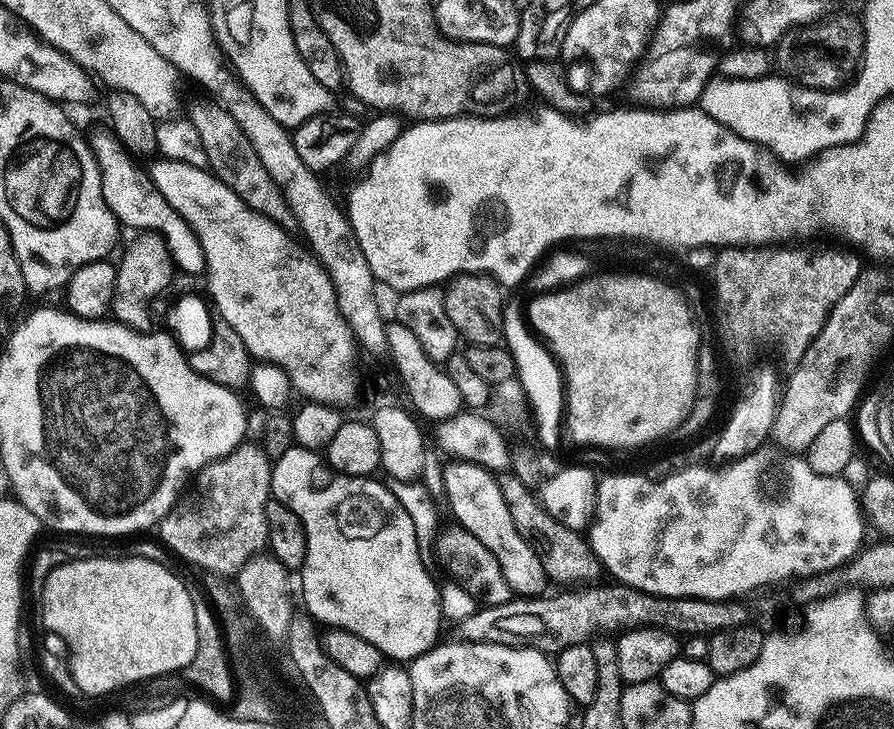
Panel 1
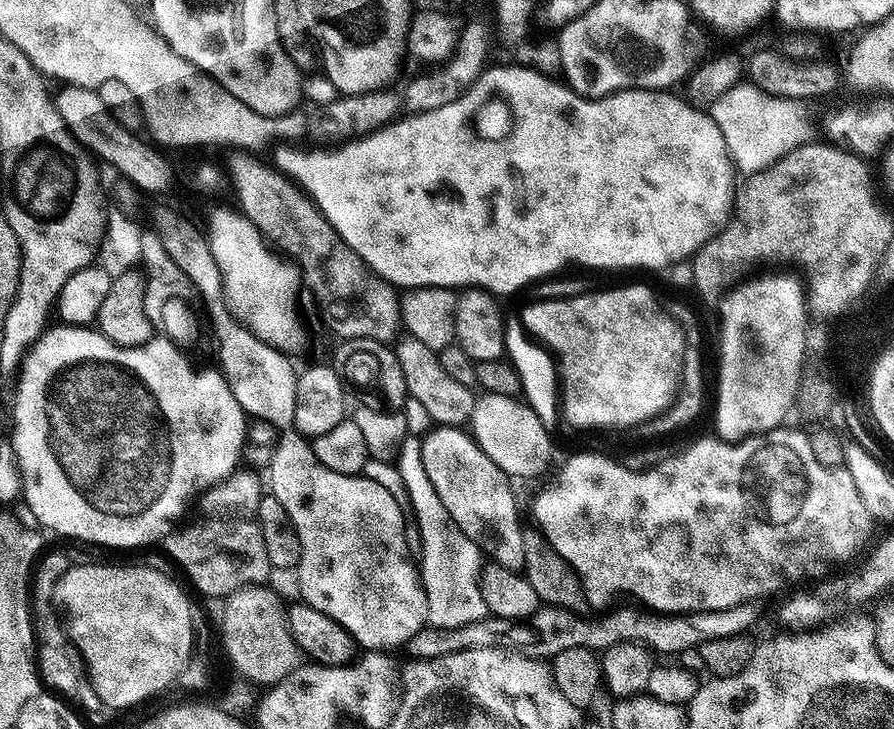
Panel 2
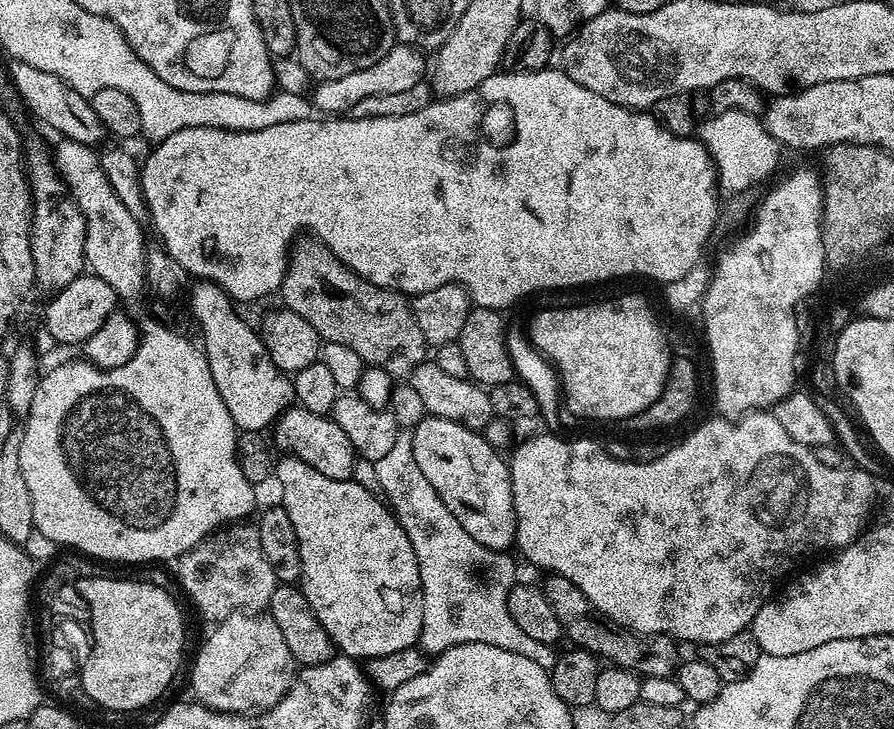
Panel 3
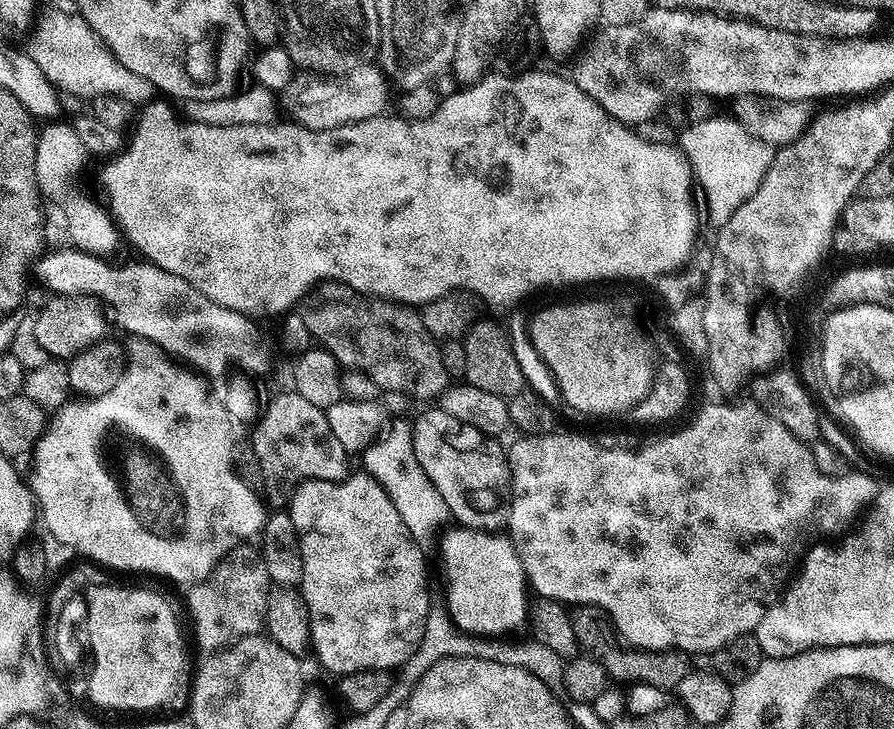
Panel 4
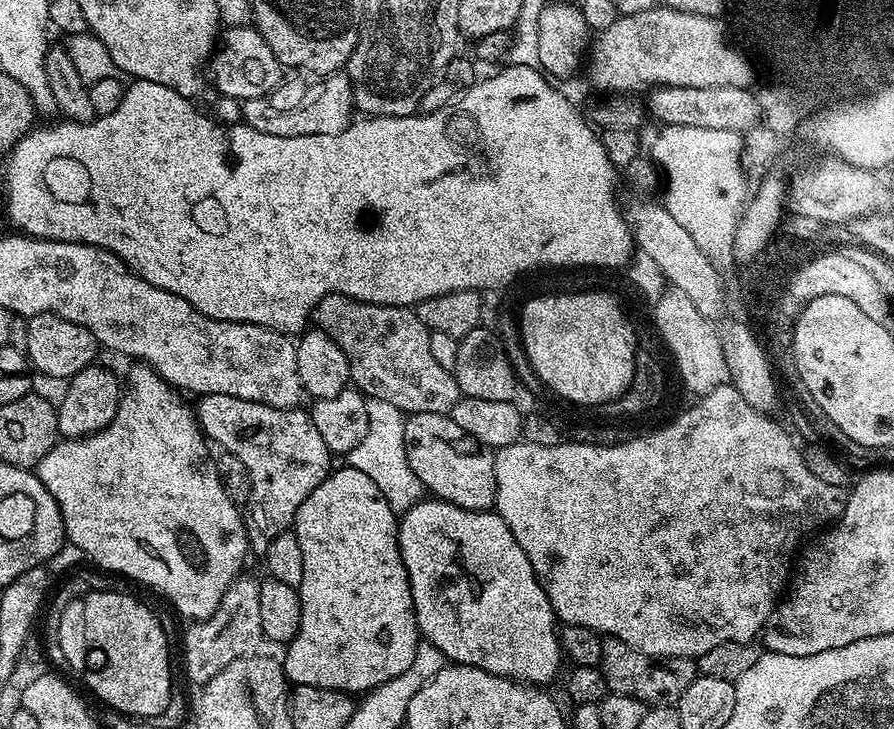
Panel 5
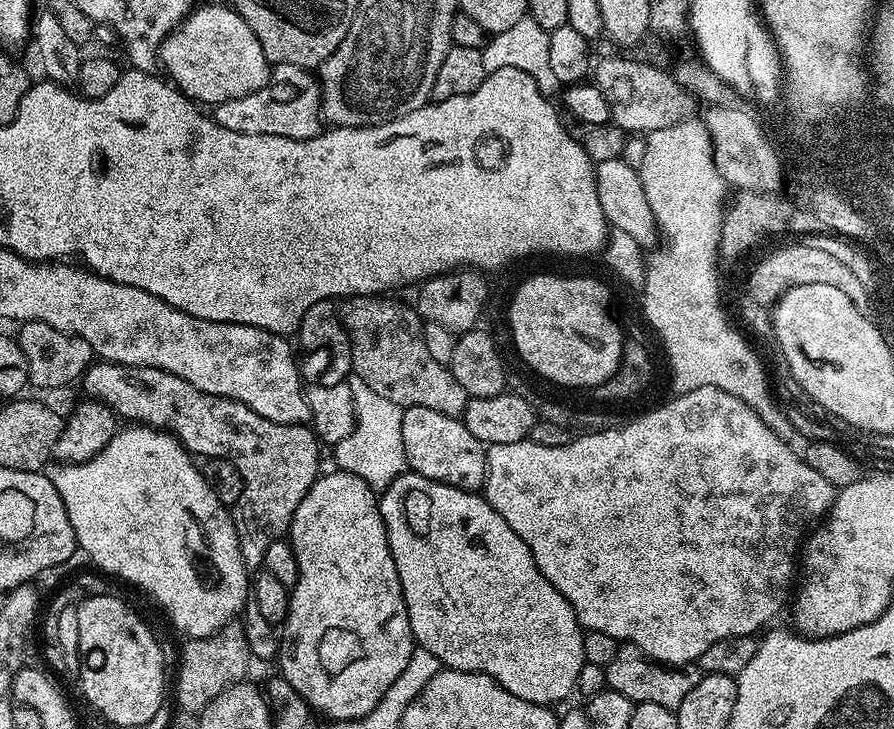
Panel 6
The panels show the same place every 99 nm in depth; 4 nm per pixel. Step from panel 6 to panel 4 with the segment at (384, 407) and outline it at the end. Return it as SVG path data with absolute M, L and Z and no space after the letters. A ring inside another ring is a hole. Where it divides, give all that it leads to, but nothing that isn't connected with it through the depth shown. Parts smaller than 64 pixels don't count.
M407 419L396 420L393 424L391 421L376 437L376 443L364 451L362 460L364 460L363 471L374 477L382 486L382 490L386 490L390 502L394 502L394 510L402 514L406 530L411 536L416 537L417 541L424 542L427 536L435 537L436 528L443 529L449 523L450 513L446 506L446 498L438 494L434 482L426 478L426 470L422 470L422 466L418 466L418 458L414 458L412 425Z

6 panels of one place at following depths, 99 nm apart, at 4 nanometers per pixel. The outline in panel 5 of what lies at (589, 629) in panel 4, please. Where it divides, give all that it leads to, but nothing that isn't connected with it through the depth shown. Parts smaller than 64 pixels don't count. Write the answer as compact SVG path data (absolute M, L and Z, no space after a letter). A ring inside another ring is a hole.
M616 636L602 639L602 658L599 669L608 683L609 693L617 692L630 698L638 698L646 706L676 706L683 692L697 678L695 659L684 658L679 662L665 662L655 656L642 654Z

